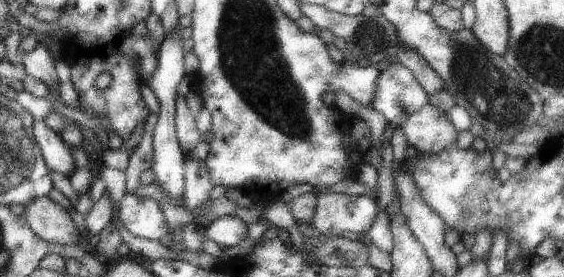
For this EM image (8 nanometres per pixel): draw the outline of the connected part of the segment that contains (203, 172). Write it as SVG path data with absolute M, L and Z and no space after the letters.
M186 155L184 163L184 196L185 207L191 209L202 206L209 200L209 193L214 185L210 180L206 163Z

